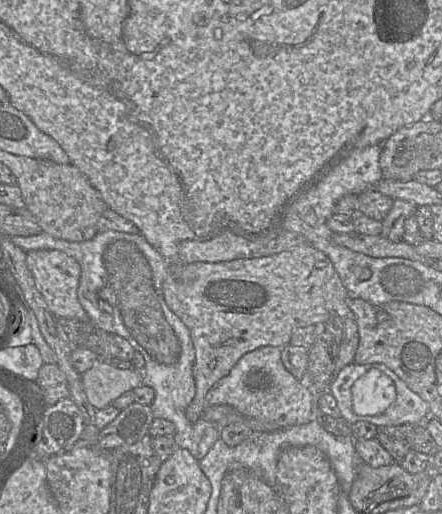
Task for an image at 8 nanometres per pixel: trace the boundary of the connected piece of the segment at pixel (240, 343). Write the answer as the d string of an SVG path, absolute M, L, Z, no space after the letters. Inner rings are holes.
M309 243L260 258L175 264L169 268L162 288L165 303L188 327L195 348L193 375L196 395L186 409L186 418L191 423L202 418L207 408L206 396L212 386L227 376L243 355L263 346L282 348L289 344L293 332L298 328L323 326L331 317L340 317L344 324L344 336L339 345L335 373L354 362L359 332L356 317L349 307L347 290L329 258Z

